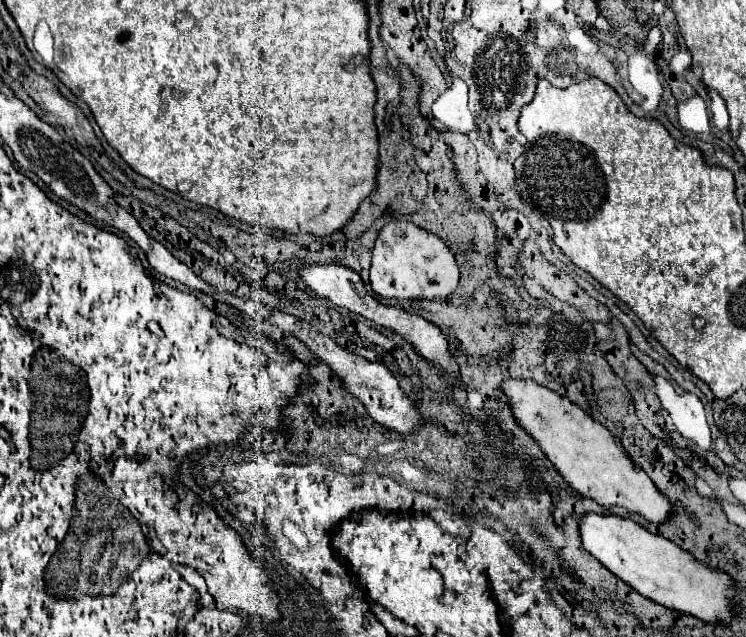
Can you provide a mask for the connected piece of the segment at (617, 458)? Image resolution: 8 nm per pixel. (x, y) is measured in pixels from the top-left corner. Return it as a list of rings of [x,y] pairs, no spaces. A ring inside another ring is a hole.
[[[506,380],[502,388],[518,424],[540,444],[550,462],[576,492],[604,508],[622,506],[654,524],[662,524],[672,516],[672,502],[652,484],[644,470],[630,460],[620,440],[574,402],[532,380]]]

